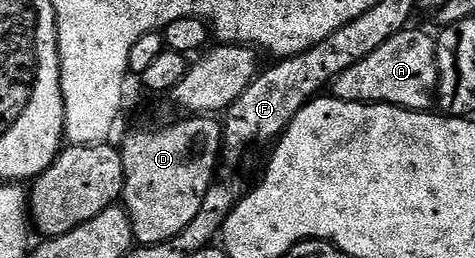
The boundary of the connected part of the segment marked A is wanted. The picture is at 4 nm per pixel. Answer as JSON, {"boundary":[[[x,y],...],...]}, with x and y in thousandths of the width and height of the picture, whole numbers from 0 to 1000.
{"boundary":[[[853,116],[840,124],[821,163],[796,178],[779,225],[762,225],[737,271],[720,283],[695,329],[697,368],[728,395],[768,403],[827,403],[840,419],[861,419],[867,434],[899,434],[912,415],[918,368],[922,240],[918,236],[918,159],[893,124]]]}

